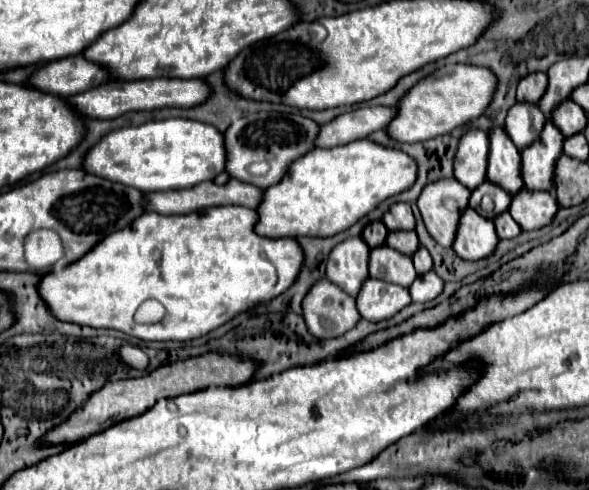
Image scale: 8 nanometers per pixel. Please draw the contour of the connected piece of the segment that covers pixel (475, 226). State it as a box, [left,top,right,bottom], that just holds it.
[452,209,500,261]

